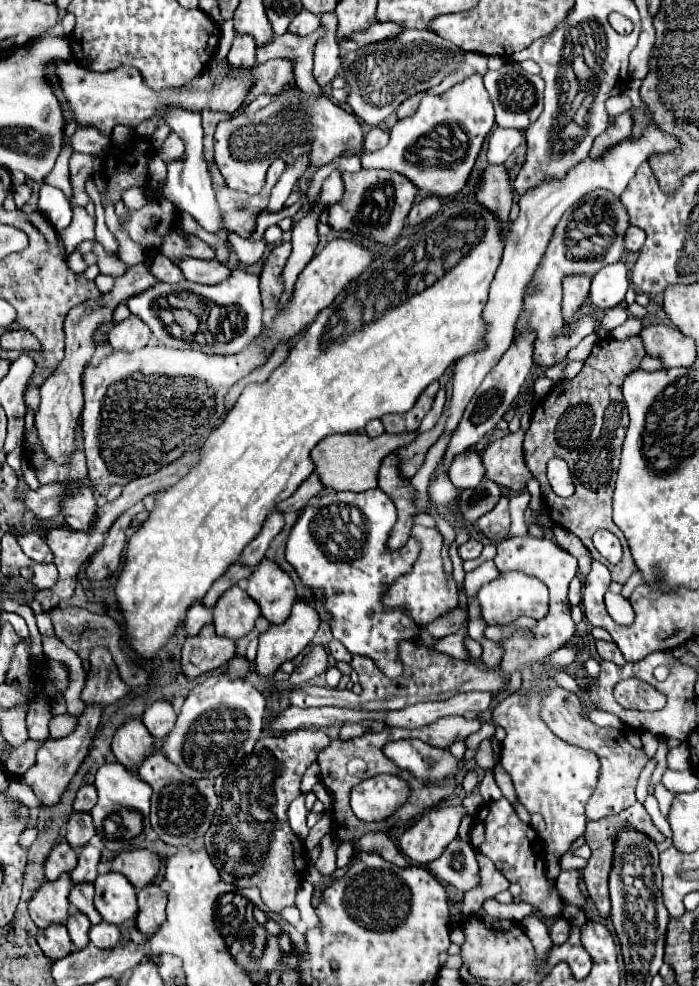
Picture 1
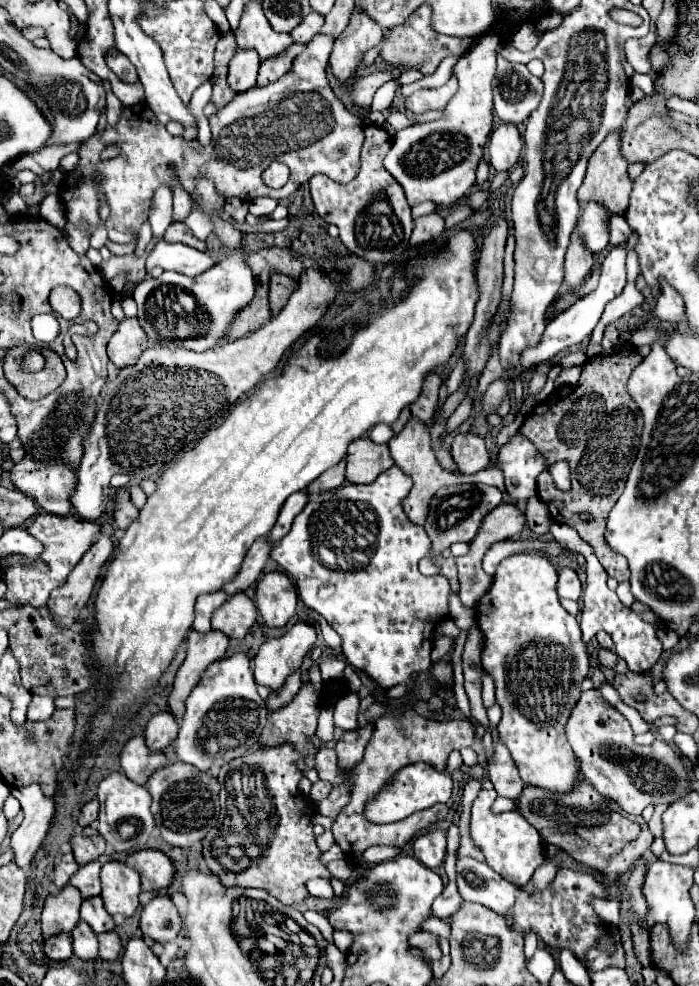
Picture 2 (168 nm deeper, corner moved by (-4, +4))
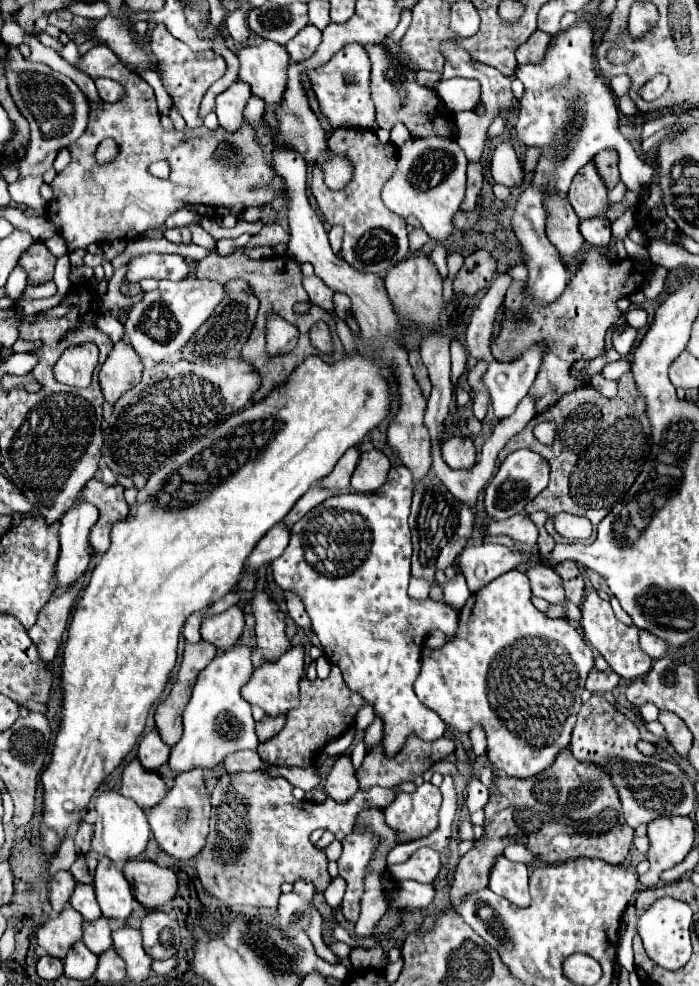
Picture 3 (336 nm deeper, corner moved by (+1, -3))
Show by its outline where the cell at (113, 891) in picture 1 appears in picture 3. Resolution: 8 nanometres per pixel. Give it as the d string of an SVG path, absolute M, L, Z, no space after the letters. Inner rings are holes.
M99 857L95 871L95 895L101 913L107 919L127 919L133 909L133 889L129 887L123 873L109 861L109 857Z

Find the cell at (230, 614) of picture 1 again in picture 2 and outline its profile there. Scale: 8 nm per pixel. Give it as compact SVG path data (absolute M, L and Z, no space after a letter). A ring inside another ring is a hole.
M238 592L214 612L212 630L220 630L228 638L244 638L256 622L256 616L254 602L244 592Z

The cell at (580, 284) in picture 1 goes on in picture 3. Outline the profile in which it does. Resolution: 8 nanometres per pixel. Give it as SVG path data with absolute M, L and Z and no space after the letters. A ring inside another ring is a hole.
M549 199L549 227L547 237L557 247L565 261L581 253L585 237L579 231L579 219L567 199Z

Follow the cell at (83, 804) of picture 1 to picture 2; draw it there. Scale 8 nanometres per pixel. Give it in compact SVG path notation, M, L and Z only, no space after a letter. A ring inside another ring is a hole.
M92 800L92 802L88 802L88 804L82 806L82 812L80 812L80 820L78 820L78 824L84 828L84 826L94 824L96 818L98 818L98 800Z

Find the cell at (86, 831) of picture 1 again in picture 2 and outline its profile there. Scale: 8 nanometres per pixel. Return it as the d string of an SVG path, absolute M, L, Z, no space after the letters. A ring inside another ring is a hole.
M86 826L80 834L76 834L72 838L70 844L72 844L72 854L76 856L76 862L80 866L98 860L106 848L104 838L98 834L98 830L94 826Z

